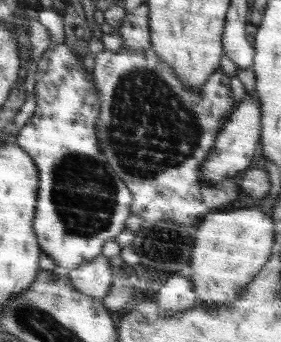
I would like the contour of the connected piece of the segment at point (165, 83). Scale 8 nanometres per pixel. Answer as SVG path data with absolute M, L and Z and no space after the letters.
M150 45L139 52L101 51L95 57L92 74L98 85L102 105L102 116L97 124L98 140L108 165L135 195L131 215L140 215L144 223L167 219L189 227L213 209L232 203L239 197L237 181L233 177L207 182L201 176L202 164L213 150L221 129L219 117L223 121L233 105L229 77L221 69L215 71L205 85L188 89L175 70Z

